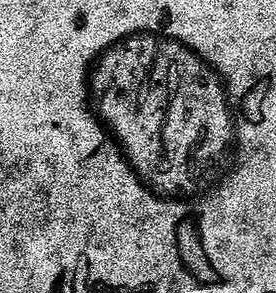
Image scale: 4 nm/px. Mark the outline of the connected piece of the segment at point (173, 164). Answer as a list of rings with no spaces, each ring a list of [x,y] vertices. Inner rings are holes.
[[[122,32],[122,36],[114,36],[110,44],[102,44],[90,60],[86,60],[86,72],[82,72],[82,88],[86,88],[86,112],[94,116],[94,124],[105,124],[112,133],[113,139],[122,143],[126,156],[130,159],[132,167],[138,171],[137,179],[145,182],[151,189],[162,194],[182,194],[185,188],[190,188],[226,151],[233,149],[236,144],[236,116],[232,111],[230,98],[226,94],[226,86],[221,76],[202,59],[198,53],[193,52],[189,46],[180,43],[173,36],[156,32]]]

